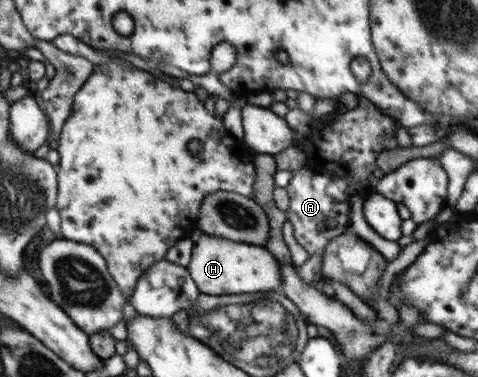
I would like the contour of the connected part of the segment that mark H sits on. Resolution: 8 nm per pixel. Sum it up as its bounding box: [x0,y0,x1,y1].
[187,226,282,295]

